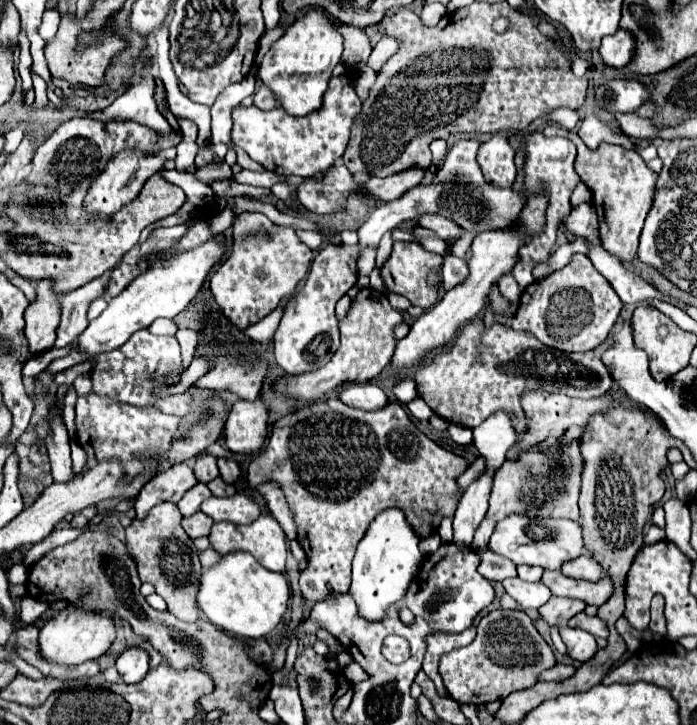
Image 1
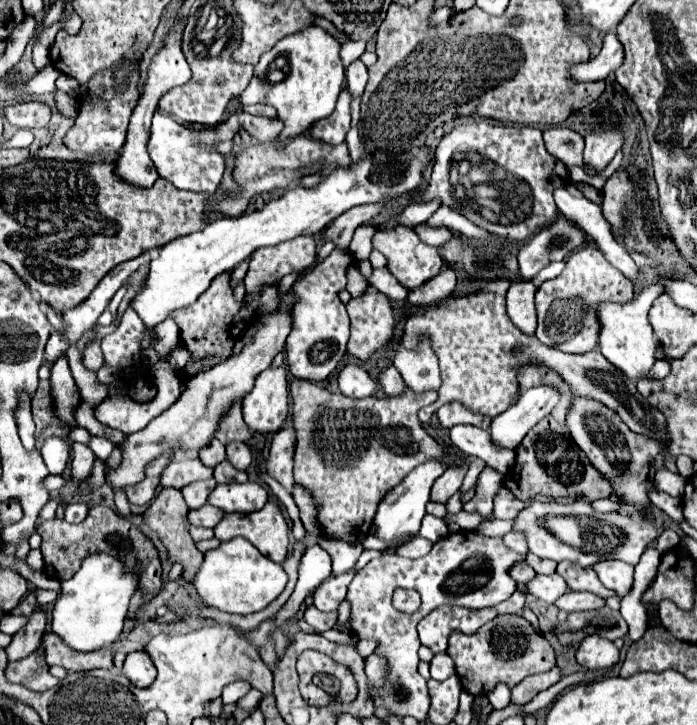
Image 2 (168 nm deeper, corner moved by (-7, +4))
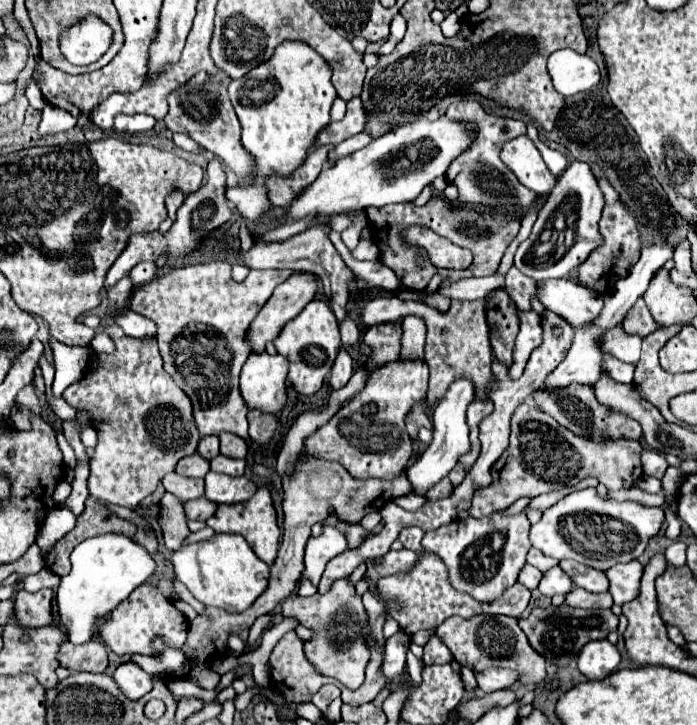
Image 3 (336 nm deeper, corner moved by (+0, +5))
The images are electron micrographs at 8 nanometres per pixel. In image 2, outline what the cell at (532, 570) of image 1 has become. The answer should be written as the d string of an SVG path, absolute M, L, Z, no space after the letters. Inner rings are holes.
M528 552L528 556L526 556L526 562L534 568L536 574L552 574L552 572L556 570L556 562L552 562L552 560L542 560L542 558L538 558L538 556L530 554L530 552Z

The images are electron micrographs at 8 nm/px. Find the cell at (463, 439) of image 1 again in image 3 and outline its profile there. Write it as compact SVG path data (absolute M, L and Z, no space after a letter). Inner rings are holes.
M463 377L463 379L453 381L449 385L449 389L445 391L443 399L437 403L437 407L433 411L433 429L435 429L433 441L425 449L421 459L407 469L407 477L413 485L413 493L423 495L433 483L447 477L449 471L457 465L457 459L469 451L469 427L465 421L465 411L471 401L475 401L475 387L473 387L471 379Z

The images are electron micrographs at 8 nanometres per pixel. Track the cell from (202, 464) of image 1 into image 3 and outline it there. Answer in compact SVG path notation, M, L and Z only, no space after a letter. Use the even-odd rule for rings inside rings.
M209 435L209 437L201 437L197 453L203 455L205 459L213 459L219 455L219 437L217 435Z

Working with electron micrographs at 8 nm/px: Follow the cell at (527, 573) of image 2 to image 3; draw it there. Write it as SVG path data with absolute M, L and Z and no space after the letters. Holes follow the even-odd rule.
M525 565L521 575L519 575L519 581L527 587L527 589L537 589L539 581L541 581L541 571L537 571L533 565Z

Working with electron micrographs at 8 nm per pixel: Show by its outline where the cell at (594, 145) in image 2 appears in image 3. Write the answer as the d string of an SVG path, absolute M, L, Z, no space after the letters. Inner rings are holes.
M573 161L557 177L557 187L553 187L545 207L539 211L531 237L519 245L515 253L515 267L535 281L569 277L591 255L593 249L601 247L599 219L603 205L605 199L591 167L587 163Z

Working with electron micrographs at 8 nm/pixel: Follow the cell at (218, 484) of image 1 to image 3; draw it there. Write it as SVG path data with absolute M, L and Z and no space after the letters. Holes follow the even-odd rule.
M217 455L215 459L211 459L211 471L233 475L233 477L243 475L245 473L245 465L247 463L243 459L231 459L231 457L225 457L225 455Z

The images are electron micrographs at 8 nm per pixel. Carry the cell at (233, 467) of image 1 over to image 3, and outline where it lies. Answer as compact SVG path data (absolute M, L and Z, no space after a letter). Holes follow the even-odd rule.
M221 433L221 453L227 455L227 457L233 457L233 459L245 459L247 457L247 441L241 439L239 435L233 435L233 433Z

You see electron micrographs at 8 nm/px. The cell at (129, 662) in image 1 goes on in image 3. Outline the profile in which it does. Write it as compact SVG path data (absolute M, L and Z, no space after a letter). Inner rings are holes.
M133 661L121 663L117 667L117 671L113 673L113 679L119 685L119 689L123 691L123 695L127 695L127 699L133 699L133 701L137 701L143 695L147 695L153 689L153 683L155 683L155 677L145 673Z

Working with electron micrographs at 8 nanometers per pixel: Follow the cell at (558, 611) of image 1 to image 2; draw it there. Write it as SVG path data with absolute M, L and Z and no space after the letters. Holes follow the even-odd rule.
M566 592L564 596L560 596L556 602L558 610L566 610L566 612L580 612L580 610L596 610L604 606L604 598L592 594L592 592Z

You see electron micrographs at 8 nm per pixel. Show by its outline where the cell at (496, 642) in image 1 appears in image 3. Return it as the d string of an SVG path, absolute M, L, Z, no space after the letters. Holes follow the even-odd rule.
M473 615L469 619L463 617L449 617L437 627L437 635L443 639L443 643L451 649L453 657L459 661L459 665L469 667L471 671L483 671L489 667L505 667L515 669L523 677L523 683L541 683L545 679L545 667L547 661L537 655L537 651L529 645L525 633L517 625L517 619L505 617L505 615Z

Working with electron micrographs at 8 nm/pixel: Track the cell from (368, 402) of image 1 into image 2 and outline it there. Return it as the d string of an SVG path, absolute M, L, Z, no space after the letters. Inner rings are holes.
M350 364L340 370L338 386L340 392L350 398L370 398L378 394L378 382L358 364Z

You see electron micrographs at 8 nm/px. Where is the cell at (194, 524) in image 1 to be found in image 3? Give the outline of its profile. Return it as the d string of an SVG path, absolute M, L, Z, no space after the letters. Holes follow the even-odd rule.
M197 497L185 503L185 513L189 519L199 519L199 521L207 521L213 513L215 513L217 505L205 497Z

